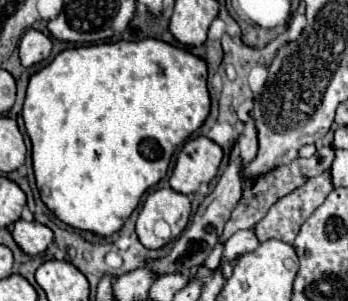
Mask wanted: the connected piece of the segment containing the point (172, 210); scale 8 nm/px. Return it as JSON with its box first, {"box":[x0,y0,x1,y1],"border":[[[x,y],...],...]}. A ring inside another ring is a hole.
{"box":[136,186,190,248],"border":[[[162,186],[148,194],[136,220],[136,234],[146,248],[162,248],[166,240],[154,234],[154,224],[158,220],[164,220],[170,226],[172,232],[170,238],[176,238],[186,228],[188,218],[190,218],[190,198],[186,194],[172,190],[170,186]]]}

